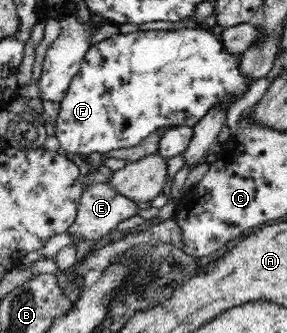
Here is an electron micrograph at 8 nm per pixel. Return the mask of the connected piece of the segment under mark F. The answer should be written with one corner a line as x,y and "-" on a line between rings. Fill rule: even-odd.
188,28
168,29
168,30
149,30
142,31
137,29
132,33
117,33
110,38
106,38
100,42
92,44
85,54
84,60
81,62
80,70
68,87
66,96
60,101
60,111
54,126
55,135
60,140
61,149
63,151
72,152
72,154
86,155
92,152
110,152
122,148
131,148
138,146
146,137
150,136
158,129
170,129
178,126
188,126
194,128
202,118
206,118
206,114
210,110
228,110
230,106
238,99
242,98
250,89
254,80
247,80
247,76
239,67
239,56
230,54
223,45
221,35
216,35
208,28

